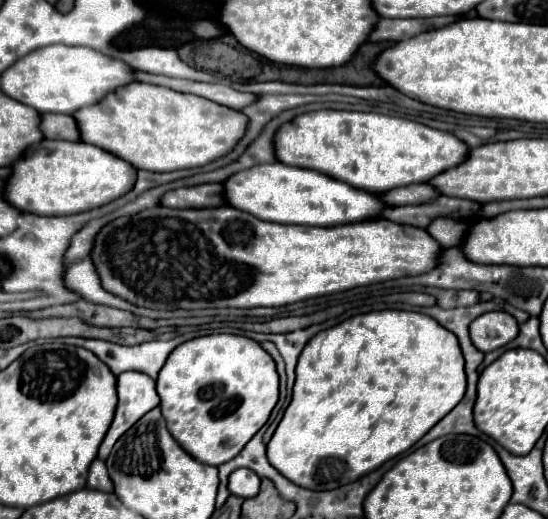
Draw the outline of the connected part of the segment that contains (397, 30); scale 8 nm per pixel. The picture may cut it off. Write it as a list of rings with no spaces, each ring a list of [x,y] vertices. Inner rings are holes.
[[[431,17],[431,19],[379,19],[369,41],[403,41],[423,31],[433,31],[451,25],[461,17]]]

